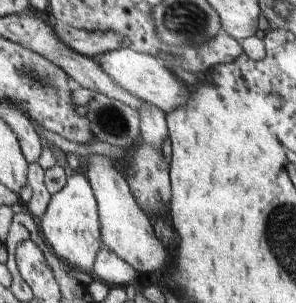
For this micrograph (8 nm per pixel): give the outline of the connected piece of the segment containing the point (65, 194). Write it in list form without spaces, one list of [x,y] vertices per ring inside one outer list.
[[[77,172],[67,177],[65,186],[57,194],[52,194],[49,206],[39,222],[43,238],[53,248],[53,252],[70,266],[91,274],[97,253],[104,243],[101,242],[99,203],[88,178]]]

